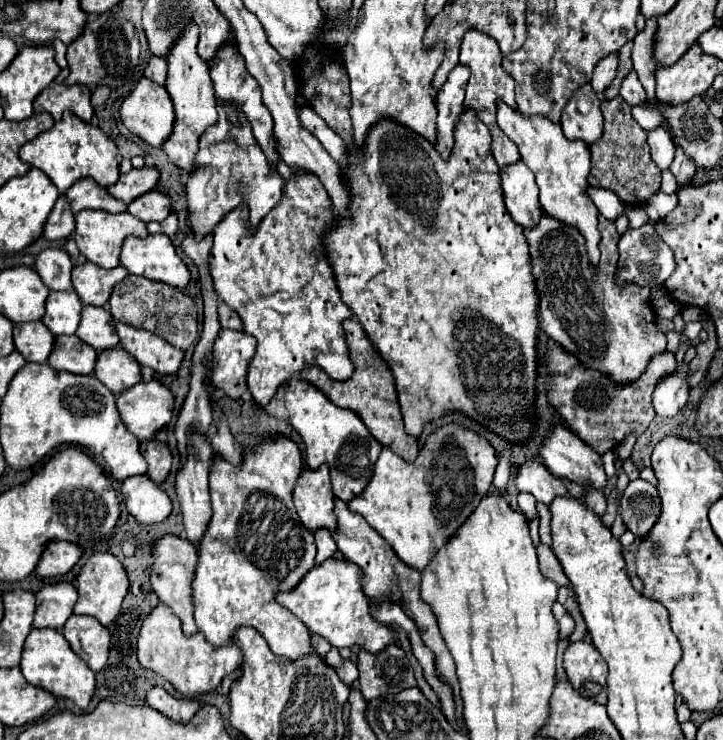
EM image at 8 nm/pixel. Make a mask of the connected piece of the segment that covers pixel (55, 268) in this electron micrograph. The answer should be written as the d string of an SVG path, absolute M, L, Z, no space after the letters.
M47 248L35 260L35 270L49 290L69 290L71 288L71 258L65 250Z

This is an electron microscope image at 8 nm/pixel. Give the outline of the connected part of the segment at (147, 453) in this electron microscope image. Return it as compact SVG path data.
M145 440L141 444L141 454L145 456L147 464L149 464L149 470L147 470L147 476L155 482L155 484L161 484L169 470L171 470L171 450L165 442L161 440Z

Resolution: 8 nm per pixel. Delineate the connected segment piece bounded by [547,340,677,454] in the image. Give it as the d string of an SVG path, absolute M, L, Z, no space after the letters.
M549 340L547 366L551 370L549 402L565 418L567 426L577 436L581 436L585 444L589 444L595 452L605 454L617 448L629 434L641 436L647 430L647 426L655 418L655 410L651 404L653 388L657 386L657 380L675 372L677 362L671 352L659 354L649 362L645 374L637 382L629 386L615 386L607 376L595 370L587 370L585 366L579 364L579 360L573 354L565 352L561 346Z

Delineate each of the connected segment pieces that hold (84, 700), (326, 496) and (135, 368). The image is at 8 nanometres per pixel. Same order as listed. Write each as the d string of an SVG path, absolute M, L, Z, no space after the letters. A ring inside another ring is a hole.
M33 628L25 640L25 648L23 648L23 658L19 664L23 676L27 678L29 684L43 688L51 694L63 696L73 700L79 708L87 708L87 704L93 698L95 692L95 672L83 662L77 660L77 656L73 656L73 650L69 648L69 642L63 638L61 632L57 630L37 630Z
M325 464L317 470L303 470L293 490L293 502L301 522L311 532L317 532L321 528L329 532L337 530L337 520L333 512L335 496L331 490L329 468Z
M111 348L99 352L95 376L117 396L141 382L141 366L123 348Z

